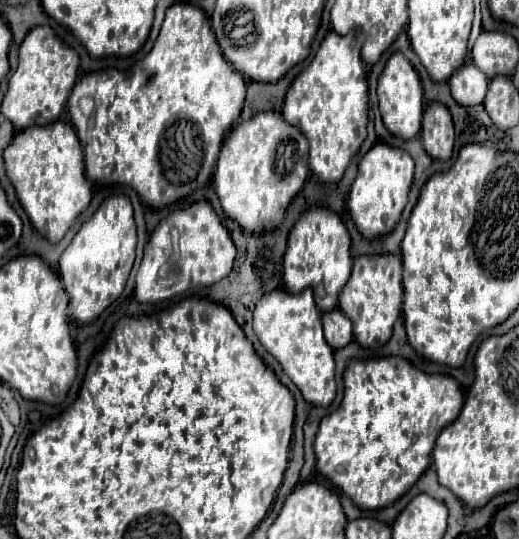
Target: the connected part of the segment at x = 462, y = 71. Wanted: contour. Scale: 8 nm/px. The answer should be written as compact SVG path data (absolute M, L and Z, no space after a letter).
M464 64L450 76L452 98L462 106L482 104L488 88L488 76L480 72L474 64Z

